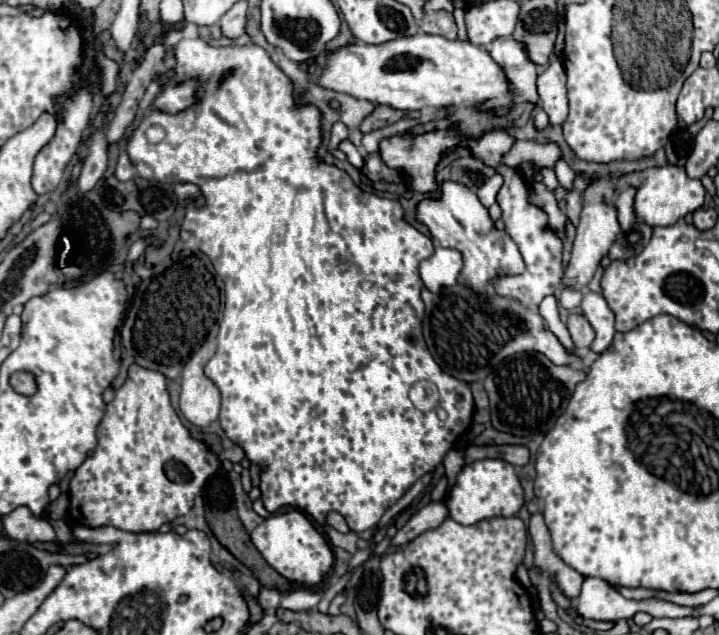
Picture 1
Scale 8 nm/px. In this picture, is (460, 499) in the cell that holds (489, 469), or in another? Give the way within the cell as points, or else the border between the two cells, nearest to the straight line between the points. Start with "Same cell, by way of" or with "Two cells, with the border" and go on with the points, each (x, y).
Same cell, by way of (470, 502)

